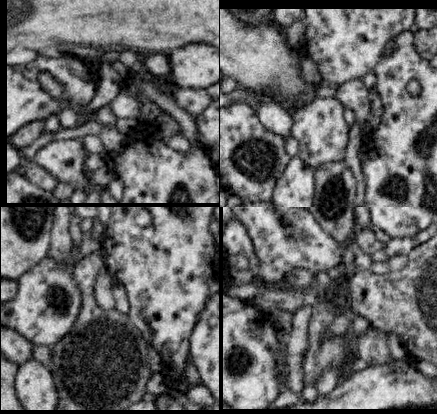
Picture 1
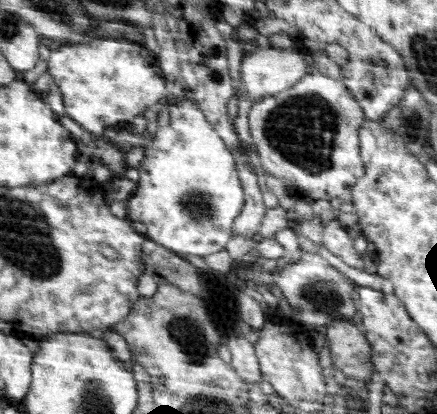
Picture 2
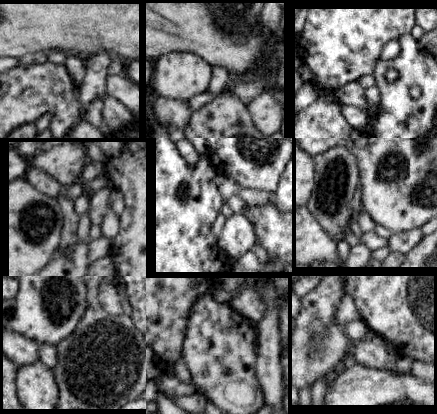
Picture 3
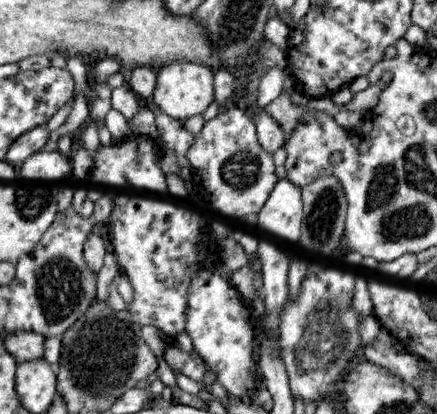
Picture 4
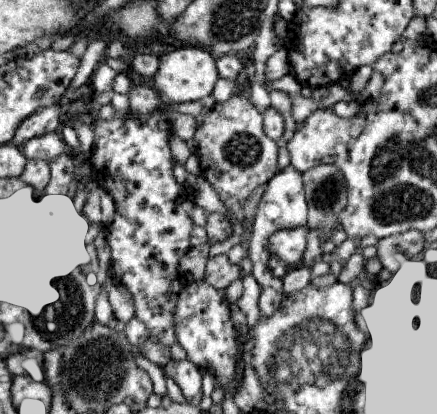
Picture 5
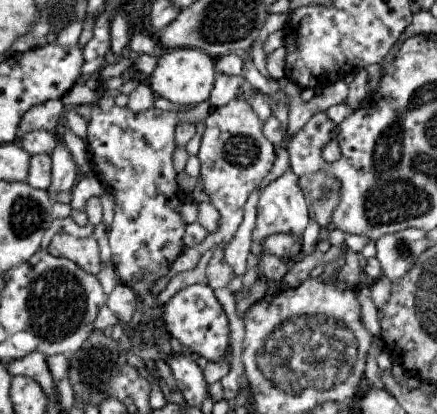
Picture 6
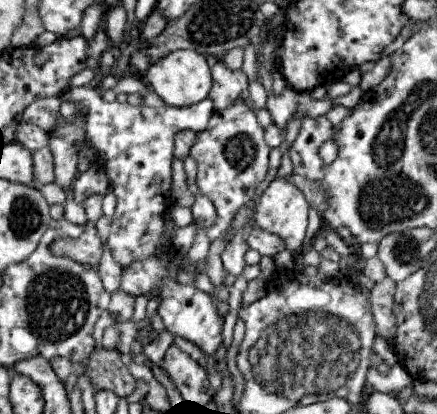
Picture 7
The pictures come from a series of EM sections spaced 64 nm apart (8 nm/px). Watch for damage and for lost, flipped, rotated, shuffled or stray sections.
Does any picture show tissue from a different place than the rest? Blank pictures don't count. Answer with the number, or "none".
2

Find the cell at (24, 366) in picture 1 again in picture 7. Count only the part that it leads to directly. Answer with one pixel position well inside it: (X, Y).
(26, 397)

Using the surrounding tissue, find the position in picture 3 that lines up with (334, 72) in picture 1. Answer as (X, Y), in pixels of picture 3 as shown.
(336, 73)

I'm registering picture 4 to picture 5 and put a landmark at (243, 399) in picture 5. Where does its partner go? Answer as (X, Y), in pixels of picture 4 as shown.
(245, 389)

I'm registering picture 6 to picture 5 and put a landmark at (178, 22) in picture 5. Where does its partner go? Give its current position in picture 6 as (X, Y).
(178, 22)

